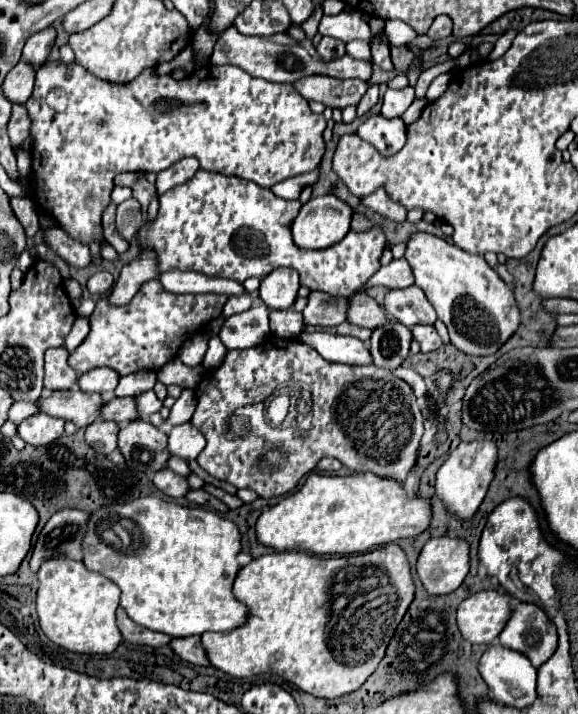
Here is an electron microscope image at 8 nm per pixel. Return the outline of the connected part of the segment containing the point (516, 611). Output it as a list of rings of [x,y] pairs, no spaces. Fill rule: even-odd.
[[[517,604],[513,608],[513,614],[505,626],[505,630],[499,634],[499,642],[501,646],[509,648],[509,650],[515,650],[515,652],[521,652],[525,654],[531,664],[535,668],[539,668],[543,662],[547,662],[555,648],[557,648],[557,630],[555,630],[555,624],[545,616],[545,612],[541,608],[537,608],[535,604]]]

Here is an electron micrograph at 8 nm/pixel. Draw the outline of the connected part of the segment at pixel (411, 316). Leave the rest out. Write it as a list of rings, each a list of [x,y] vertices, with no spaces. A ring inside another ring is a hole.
[[[409,286],[405,290],[391,290],[385,296],[385,312],[407,328],[413,328],[417,324],[433,326],[437,320],[431,302],[417,286]]]

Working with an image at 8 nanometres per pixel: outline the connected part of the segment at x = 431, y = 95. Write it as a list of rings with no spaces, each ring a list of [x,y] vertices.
[[[447,72],[447,74],[441,74],[441,76],[437,76],[433,82],[431,82],[431,86],[429,86],[429,90],[427,90],[427,102],[433,102],[433,100],[437,100],[445,90],[447,90],[447,86],[449,86],[449,80],[451,80],[451,74]]]

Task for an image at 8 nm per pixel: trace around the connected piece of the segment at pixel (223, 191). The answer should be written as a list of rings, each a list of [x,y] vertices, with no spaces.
[[[201,170],[197,172],[197,176],[193,176],[193,180],[189,180],[189,184],[181,184],[159,196],[157,220],[143,226],[143,230],[139,232],[139,244],[141,248],[151,248],[157,252],[161,272],[167,272],[171,268],[195,270],[207,276],[221,276],[221,278],[243,282],[249,276],[265,278],[269,272],[285,266],[297,270],[301,276],[301,284],[311,290],[321,290],[333,296],[353,296],[353,292],[357,292],[381,266],[379,264],[381,248],[385,248],[383,230],[379,226],[373,226],[371,230],[365,232],[351,230],[341,242],[325,250],[305,250],[295,246],[291,236],[291,218],[297,216],[299,208],[301,208],[299,200],[283,200],[277,198],[271,190],[257,188],[257,184],[237,180],[235,176],[227,178],[217,172]]]

